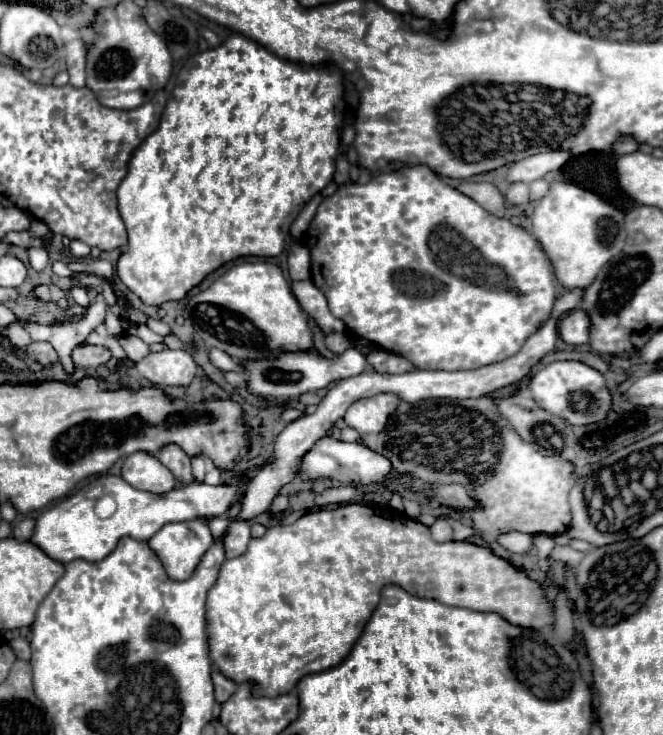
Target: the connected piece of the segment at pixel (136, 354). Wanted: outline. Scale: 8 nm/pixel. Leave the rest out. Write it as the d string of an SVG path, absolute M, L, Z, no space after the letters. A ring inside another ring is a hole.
M124 335L119 341L126 355L130 355L129 358L133 362L141 360L150 353L149 346L138 337Z

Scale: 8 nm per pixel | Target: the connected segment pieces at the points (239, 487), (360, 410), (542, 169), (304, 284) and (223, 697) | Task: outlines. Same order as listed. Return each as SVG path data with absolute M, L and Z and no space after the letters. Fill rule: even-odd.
M249 467L245 473L235 473L227 475L221 483L209 485L205 481L191 481L191 483L181 483L179 487L155 495L151 491L139 491L133 489L127 481L115 475L103 475L99 477L91 487L85 487L81 493L63 499L59 505L47 509L41 513L37 519L35 533L31 541L41 547L51 559L59 563L69 563L75 559L83 559L87 563L95 563L105 559L115 547L121 537L133 537L137 541L147 541L151 539L163 525L167 523L179 523L179 521L191 521L191 519L211 519L217 515L223 515L233 501L241 499L245 489L247 489L247 473L255 471L257 467ZM99 495L111 495L117 501L117 511L101 519L95 515L93 505Z
M379 393L367 399L359 399L355 401L343 415L345 425L353 427L357 433L361 435L369 435L369 433L379 433L391 411L395 411L395 407L399 405L399 399L395 399L395 395L387 395L387 393Z
M547 151L547 153L525 157L509 167L507 181L533 183L535 179L541 179L543 175L561 169L569 161L569 157L571 157L571 151Z
M291 281L291 291L307 319L313 319L323 333L343 333L343 321L335 319L327 307L325 295L311 281Z
M213 669L213 685L215 685L215 701L219 703L219 705L223 705L233 693L235 693L235 689L237 689L237 685L231 681L231 679L227 679L227 677L223 677L219 671L215 671Z

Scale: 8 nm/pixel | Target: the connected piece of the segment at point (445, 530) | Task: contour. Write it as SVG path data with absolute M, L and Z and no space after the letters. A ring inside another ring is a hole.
M437 519L433 525L431 525L431 535L435 541L439 543L445 543L445 541L451 541L453 539L453 527L443 521L443 519Z

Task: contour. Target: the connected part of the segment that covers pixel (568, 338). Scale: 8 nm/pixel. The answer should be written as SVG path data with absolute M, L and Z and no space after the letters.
M583 309L573 311L571 315L563 317L563 323L559 323L559 335L565 339L565 343L571 345L589 343L589 329L591 329L591 319Z

